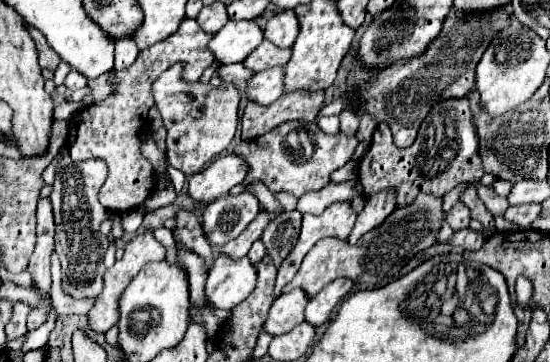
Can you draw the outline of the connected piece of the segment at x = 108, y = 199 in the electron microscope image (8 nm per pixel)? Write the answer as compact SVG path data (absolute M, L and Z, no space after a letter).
M183 19L173 35L149 49L139 51L139 57L131 67L117 71L115 81L119 83L119 91L113 97L81 109L69 121L67 145L71 159L101 157L107 161L109 175L99 189L99 201L109 211L131 211L139 207L149 197L153 187L153 167L139 149L139 133L141 127L147 125L147 113L153 105L151 83L177 61L185 63L185 77L189 81L197 81L197 77L201 77L201 73L213 63L213 53L209 53L211 39L213 35L205 33L197 25L197 19Z

